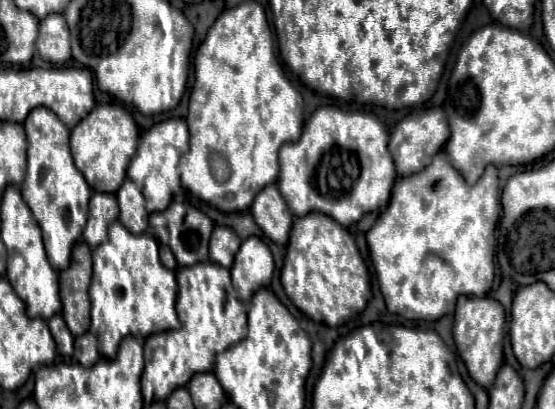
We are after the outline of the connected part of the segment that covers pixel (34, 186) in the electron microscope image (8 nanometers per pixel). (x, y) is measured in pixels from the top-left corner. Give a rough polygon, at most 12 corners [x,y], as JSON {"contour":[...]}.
{"contour":[[51,109],[25,119],[21,185],[57,271],[81,239],[91,189]]}

